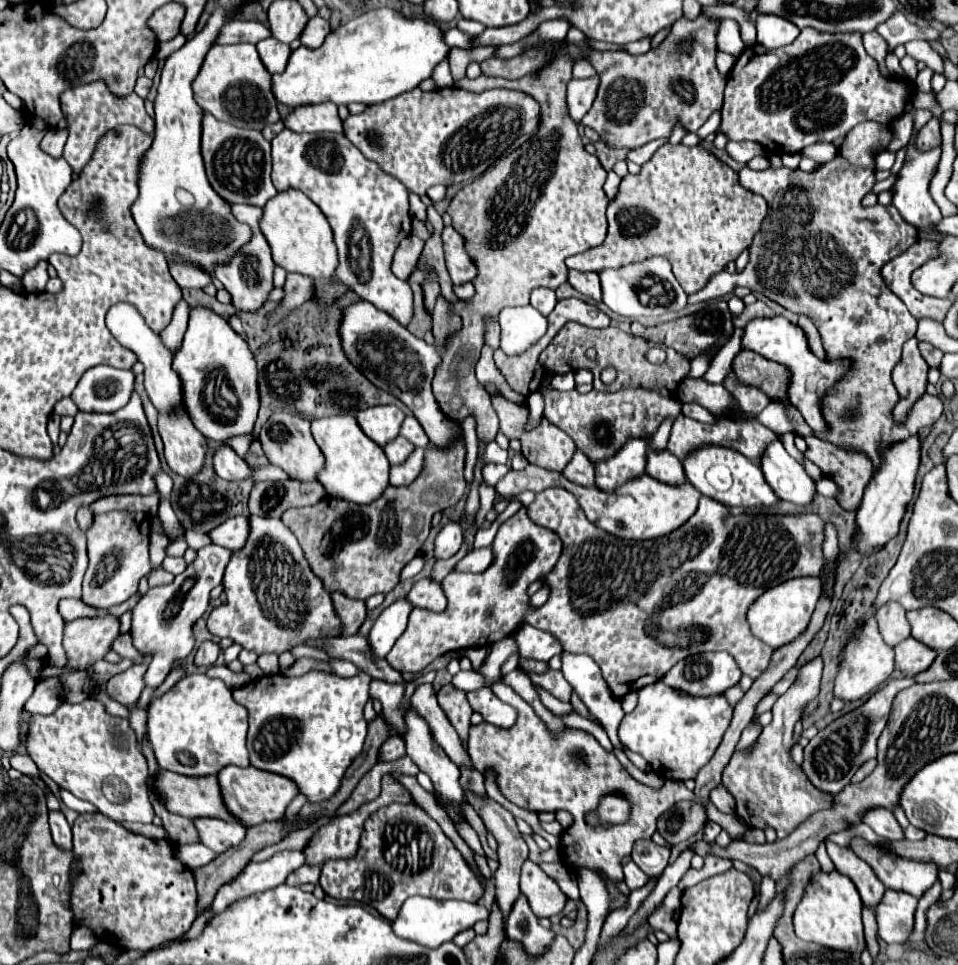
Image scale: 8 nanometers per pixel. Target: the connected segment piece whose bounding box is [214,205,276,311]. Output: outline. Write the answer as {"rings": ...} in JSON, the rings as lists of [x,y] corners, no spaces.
{"rings":[[[232,205],[232,215],[240,221],[250,225],[252,229],[252,239],[246,243],[242,251],[236,251],[228,263],[216,263],[214,265],[214,277],[224,283],[226,291],[232,295],[232,303],[242,309],[242,311],[256,311],[266,303],[268,293],[272,291],[272,273],[274,273],[274,261],[270,255],[270,245],[266,243],[266,237],[260,231],[260,219],[262,219],[262,209],[252,207],[252,205]]]}

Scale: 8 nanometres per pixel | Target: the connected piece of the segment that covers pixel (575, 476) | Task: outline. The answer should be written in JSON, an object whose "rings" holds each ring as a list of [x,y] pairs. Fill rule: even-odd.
{"rings":[[[578,449],[574,453],[574,459],[566,465],[566,469],[562,471],[566,479],[578,483],[578,485],[594,485],[594,465],[588,461],[588,457]]]}

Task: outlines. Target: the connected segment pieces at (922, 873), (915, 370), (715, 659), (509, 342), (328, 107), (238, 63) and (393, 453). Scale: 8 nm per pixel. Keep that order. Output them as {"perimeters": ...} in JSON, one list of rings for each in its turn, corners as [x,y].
{"perimeters":[[[[854,839],[850,843],[850,849],[864,859],[876,873],[876,877],[888,887],[896,891],[908,891],[914,897],[922,897],[936,881],[938,867],[934,863],[916,863],[908,861],[884,851],[878,851],[876,847],[870,847],[872,843]]],[[[912,337],[904,343],[902,359],[892,371],[894,385],[900,393],[900,403],[894,409],[896,421],[904,421],[912,403],[924,395],[926,373],[928,373],[928,363],[922,359],[922,355],[918,351],[918,341]]],[[[700,653],[678,661],[662,681],[696,697],[720,695],[742,677],[740,667],[728,653]]],[[[532,305],[504,307],[500,311],[500,327],[500,349],[506,351],[506,355],[522,355],[522,351],[530,349],[546,335],[548,319]]],[[[318,103],[310,107],[298,107],[294,109],[286,119],[286,127],[292,131],[306,131],[306,133],[318,133],[318,131],[332,131],[332,133],[344,133],[344,121],[338,115],[338,105],[334,103]]],[[[250,43],[240,45],[214,45],[202,69],[194,81],[194,99],[198,105],[212,113],[216,119],[232,123],[242,129],[258,129],[262,131],[268,123],[276,123],[280,119],[278,103],[270,91],[270,73],[260,61],[256,47]]],[[[396,437],[394,441],[390,441],[384,447],[384,451],[386,451],[386,457],[388,457],[390,465],[400,465],[414,451],[414,445],[410,445],[408,439],[404,439],[404,437]]]]}

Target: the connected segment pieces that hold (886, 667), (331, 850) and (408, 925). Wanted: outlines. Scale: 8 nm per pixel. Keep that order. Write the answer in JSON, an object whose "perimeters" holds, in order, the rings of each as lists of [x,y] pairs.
{"perimeters":[[[[868,619],[860,637],[846,643],[840,655],[834,695],[842,701],[858,701],[870,695],[874,689],[878,689],[894,671],[894,649],[884,643],[876,619]]],[[[358,809],[348,815],[334,817],[322,825],[304,849],[306,865],[322,865],[326,859],[352,859],[358,851]]],[[[410,897],[402,905],[402,911],[396,921],[392,921],[392,929],[398,937],[410,939],[414,943],[422,943],[430,949],[440,947],[446,941],[452,941],[464,929],[470,929],[476,921],[488,919],[488,909],[480,903],[466,903],[466,901],[436,901],[428,897]]]]}

